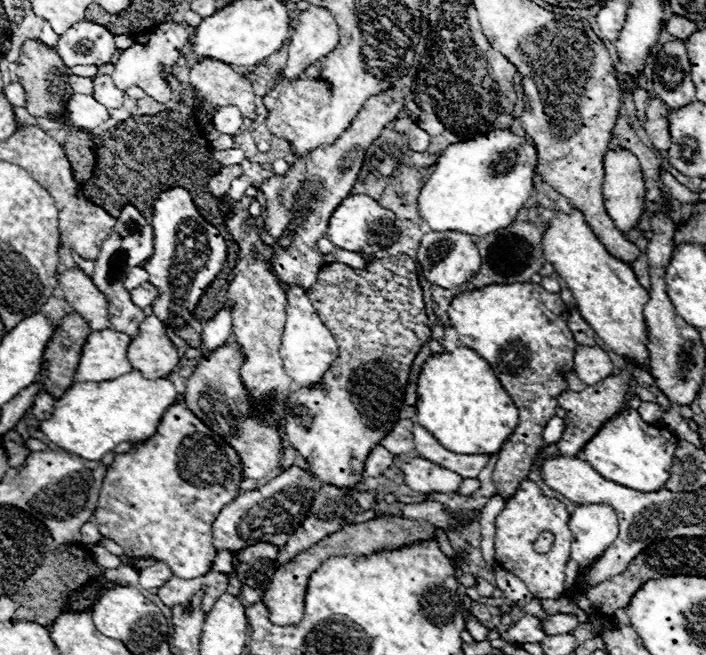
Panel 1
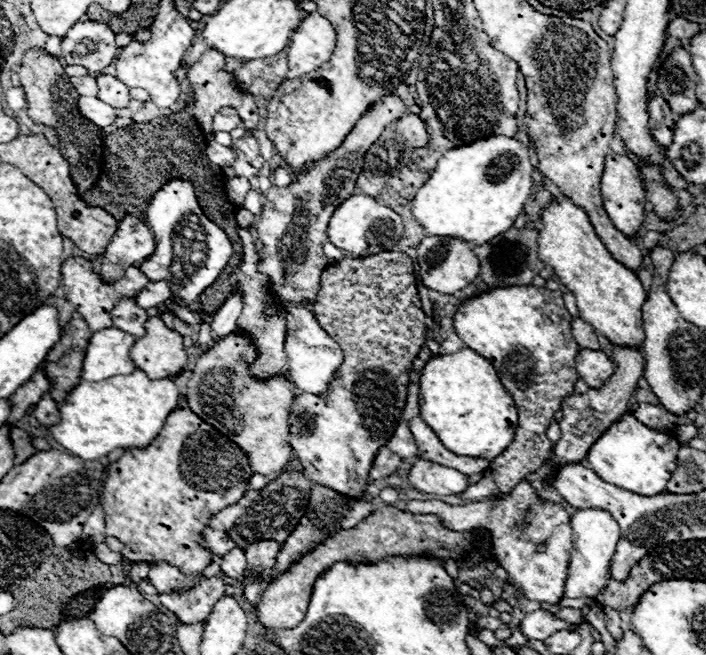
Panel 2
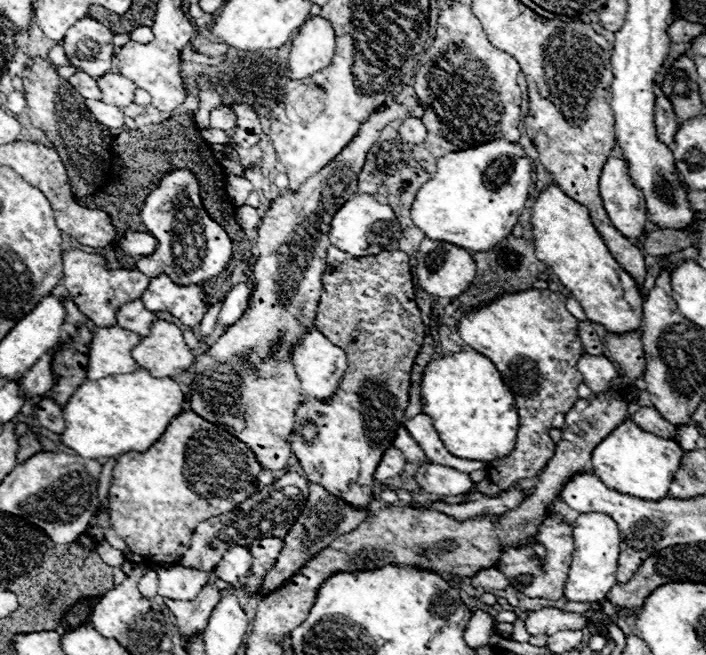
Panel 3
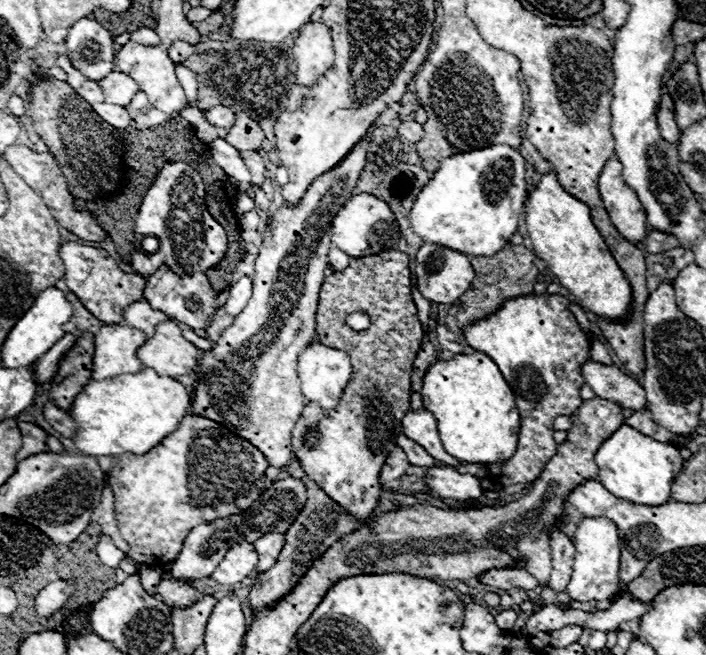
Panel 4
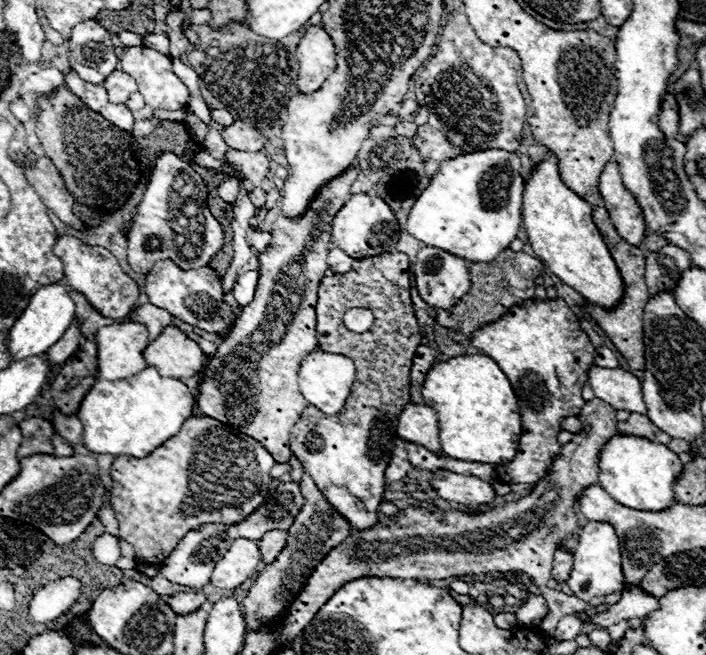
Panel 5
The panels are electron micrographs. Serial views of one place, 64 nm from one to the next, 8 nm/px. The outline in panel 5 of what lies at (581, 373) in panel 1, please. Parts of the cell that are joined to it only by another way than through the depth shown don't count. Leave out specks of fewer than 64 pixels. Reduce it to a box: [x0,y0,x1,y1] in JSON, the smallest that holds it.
[588,366,646,414]

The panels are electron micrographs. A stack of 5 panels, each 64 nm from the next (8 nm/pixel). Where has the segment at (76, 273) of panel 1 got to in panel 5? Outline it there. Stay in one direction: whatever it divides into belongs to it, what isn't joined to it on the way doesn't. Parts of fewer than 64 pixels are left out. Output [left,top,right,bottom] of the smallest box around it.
[54,234,140,318]

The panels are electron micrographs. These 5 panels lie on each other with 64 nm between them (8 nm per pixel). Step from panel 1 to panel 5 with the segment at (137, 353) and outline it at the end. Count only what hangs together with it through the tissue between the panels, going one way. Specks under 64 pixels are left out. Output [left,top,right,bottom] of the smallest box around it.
[144,326,206,380]

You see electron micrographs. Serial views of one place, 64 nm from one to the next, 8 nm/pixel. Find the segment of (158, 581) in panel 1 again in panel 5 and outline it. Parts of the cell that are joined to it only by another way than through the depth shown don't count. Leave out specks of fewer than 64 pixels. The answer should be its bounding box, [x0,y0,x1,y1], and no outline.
[168,592,206,614]

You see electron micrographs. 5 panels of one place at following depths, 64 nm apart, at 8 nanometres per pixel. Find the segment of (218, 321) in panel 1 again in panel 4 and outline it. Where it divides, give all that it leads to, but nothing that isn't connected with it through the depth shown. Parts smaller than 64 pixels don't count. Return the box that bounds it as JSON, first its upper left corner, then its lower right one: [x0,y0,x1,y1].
[226,276,252,316]

